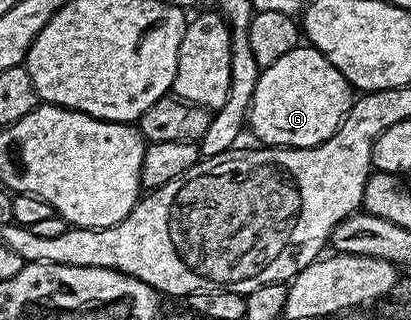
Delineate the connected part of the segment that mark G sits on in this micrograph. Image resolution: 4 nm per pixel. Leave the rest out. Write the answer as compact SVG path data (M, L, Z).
M300 44L295 50L288 52L288 56L280 56L280 60L276 60L276 64L265 67L265 69L259 73L258 83L256 84L256 92L250 101L248 130L251 130L251 132L254 133L260 141L262 141L259 143L265 144L270 148L275 146L295 146L296 148L308 148L309 146L315 146L324 140L328 140L335 132L338 131L340 124L346 119L346 114L350 111L350 107L353 106L355 97L355 91L352 89L347 78L342 75L342 73L340 73L340 71L334 67L334 65L320 53L320 51L315 50L314 47L309 44Z

